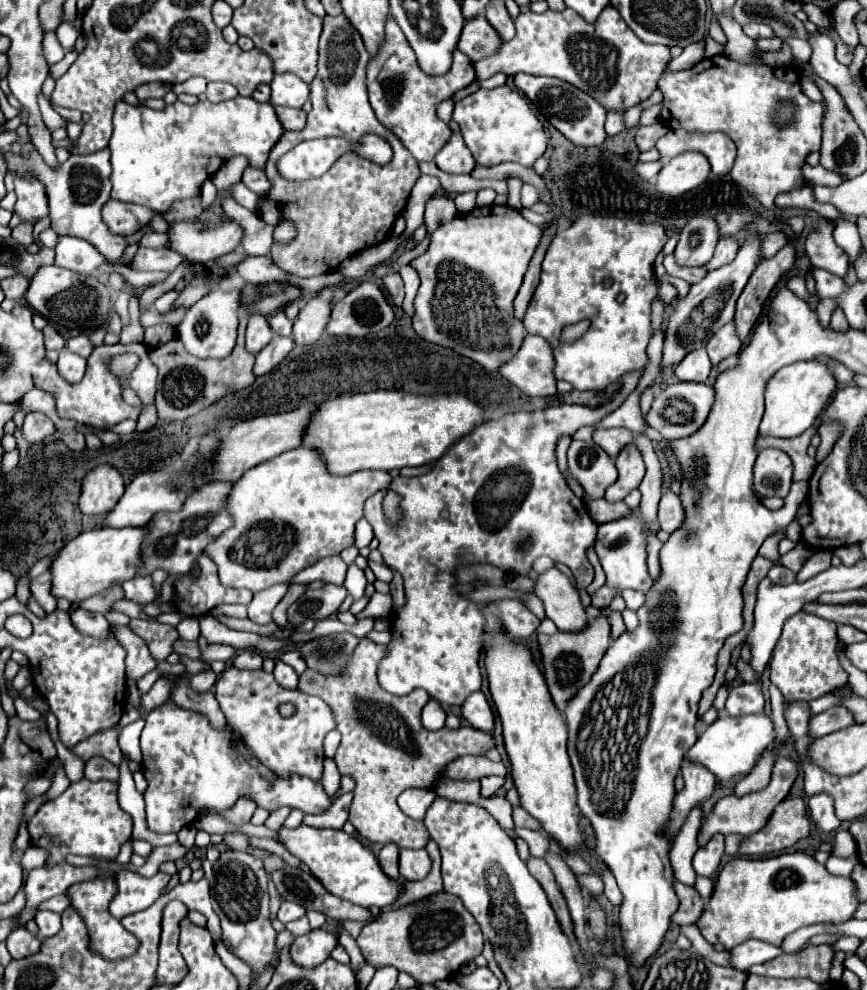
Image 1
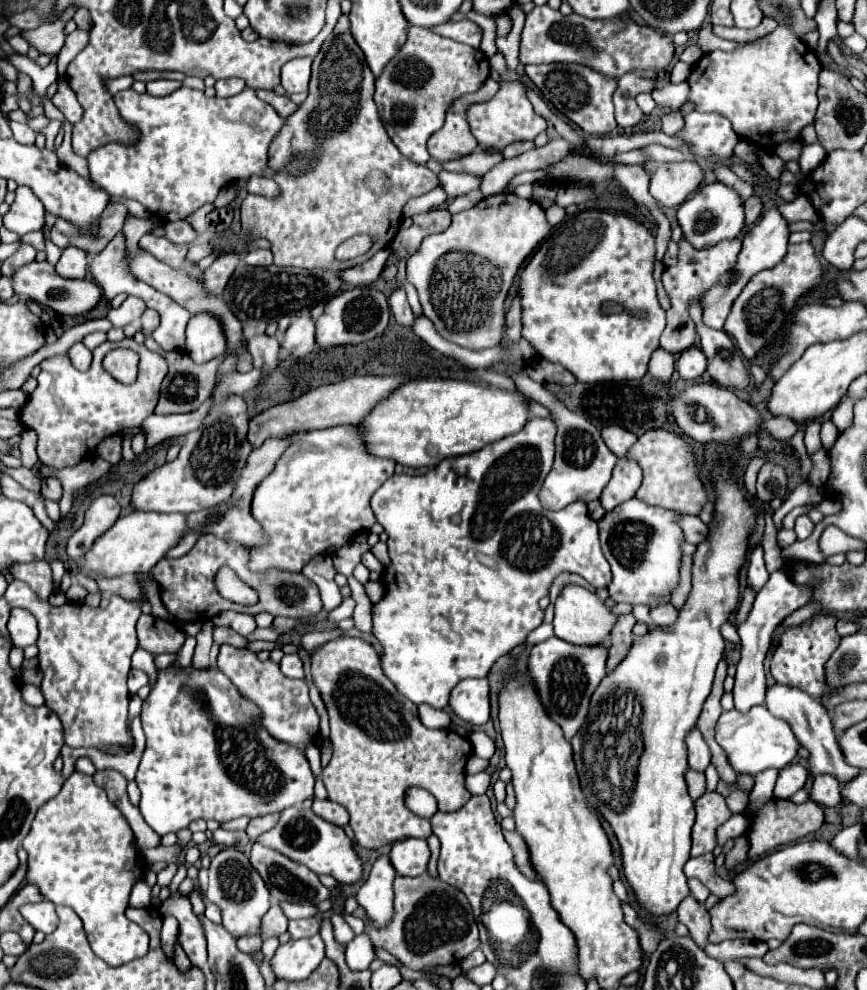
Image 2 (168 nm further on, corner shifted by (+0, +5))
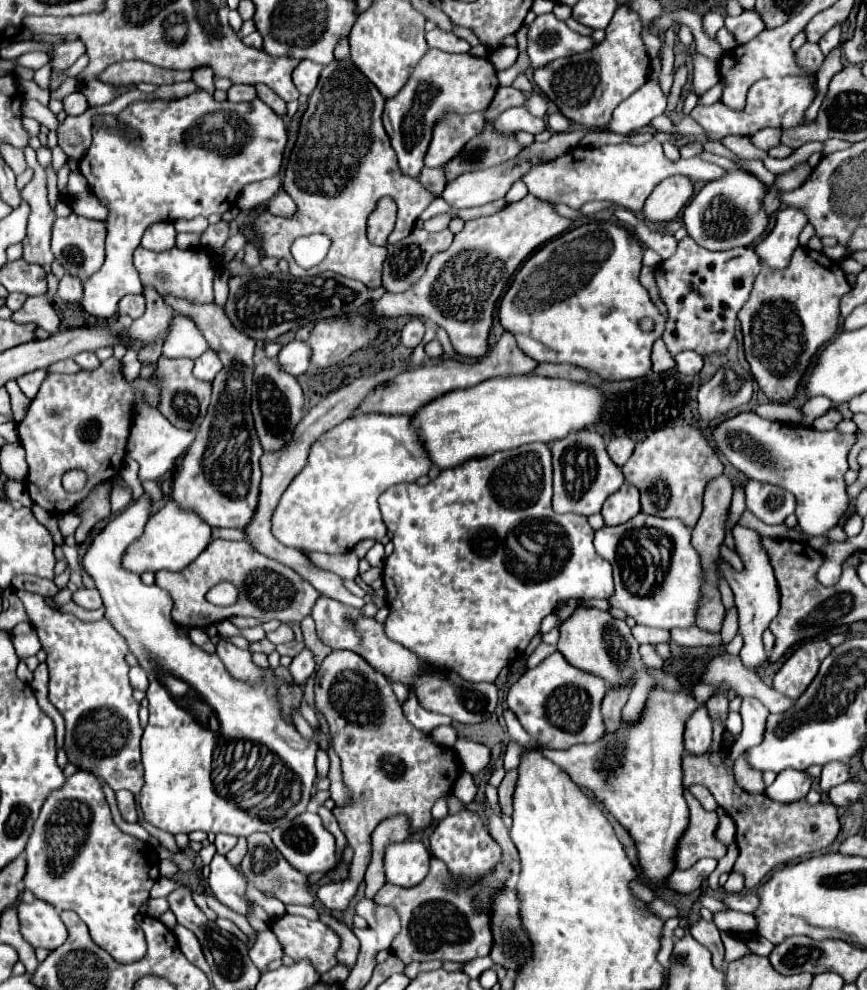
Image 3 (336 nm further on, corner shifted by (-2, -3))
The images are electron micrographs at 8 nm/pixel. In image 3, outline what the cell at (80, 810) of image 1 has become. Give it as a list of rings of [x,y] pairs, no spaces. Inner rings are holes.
[[[81,770],[69,776],[59,792],[51,792],[35,822],[33,834],[25,848],[25,856],[27,874],[23,886],[27,890],[31,890],[39,900],[51,904],[57,912],[77,912],[77,916],[87,924],[95,944],[99,944],[99,948],[111,954],[117,964],[133,964],[135,960],[145,956],[145,934],[141,926],[135,924],[135,916],[139,912],[141,902],[149,898],[151,886],[159,878],[159,856],[151,846],[147,848],[145,842],[117,828],[117,824],[111,818],[111,810],[101,790],[101,784],[93,774]]]

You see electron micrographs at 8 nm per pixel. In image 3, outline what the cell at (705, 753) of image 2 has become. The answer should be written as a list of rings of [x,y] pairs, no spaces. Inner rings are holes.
[[[701,706],[685,724],[685,750],[693,756],[705,756],[713,744],[713,724]]]

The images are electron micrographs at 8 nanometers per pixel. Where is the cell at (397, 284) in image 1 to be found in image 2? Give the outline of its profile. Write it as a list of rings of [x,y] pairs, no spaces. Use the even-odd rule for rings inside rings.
[[[397,288],[391,298],[389,298],[389,306],[391,306],[391,312],[395,316],[395,322],[399,326],[407,326],[407,328],[413,328],[413,322],[415,322],[415,316],[411,312],[411,306],[407,302],[407,296],[401,288]]]

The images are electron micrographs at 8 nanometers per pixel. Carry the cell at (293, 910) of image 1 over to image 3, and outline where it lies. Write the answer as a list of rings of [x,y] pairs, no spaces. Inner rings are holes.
[[[271,928],[257,932],[257,940],[255,940],[255,946],[249,950],[249,956],[261,972],[265,970],[265,966],[271,960],[279,960],[283,956],[283,946],[279,944],[279,940],[277,940],[275,932],[271,932]]]

